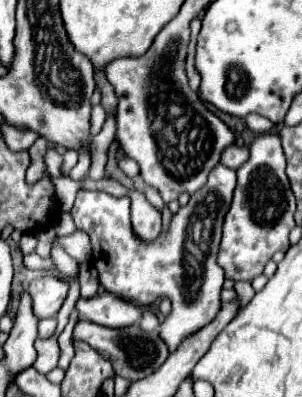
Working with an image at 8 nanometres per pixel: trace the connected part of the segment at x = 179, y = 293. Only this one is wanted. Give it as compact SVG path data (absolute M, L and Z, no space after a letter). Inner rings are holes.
M224 164L216 166L208 176L204 188L190 196L188 206L180 208L172 216L170 232L162 234L156 242L144 244L140 242L130 224L130 198L114 198L106 192L90 192L80 190L72 208L72 218L78 230L84 230L92 240L92 260L100 276L100 284L134 304L148 304L156 300L158 294L170 298L172 310L170 319L160 325L160 338L166 342L170 354L184 342L188 336L204 328L206 324L216 318L222 300L222 284L224 284L224 270L216 264L220 234L224 214L232 202L232 192L236 186L236 170L226 168ZM200 232L200 236L196 236ZM204 232L204 234L202 234ZM206 238L206 252L202 254L202 266L194 266L196 270L190 272L190 262L186 268L186 250L188 240L204 240Z

